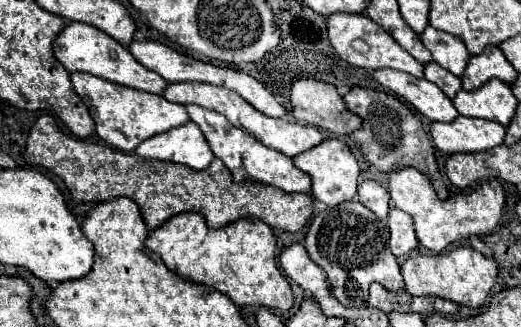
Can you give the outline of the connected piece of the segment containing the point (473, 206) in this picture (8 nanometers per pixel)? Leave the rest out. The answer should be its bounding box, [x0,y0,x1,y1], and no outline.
[389,168,505,254]

